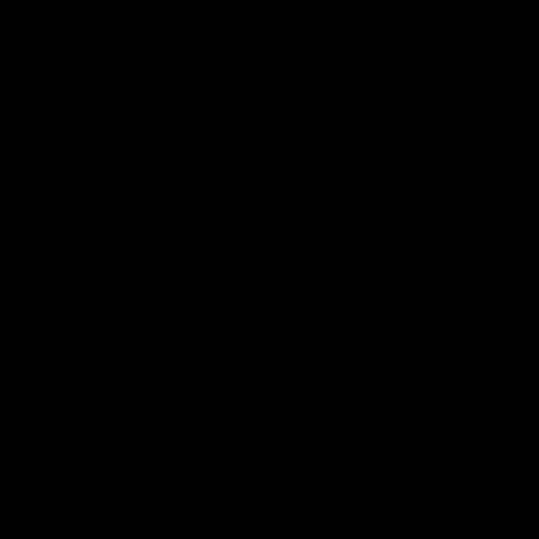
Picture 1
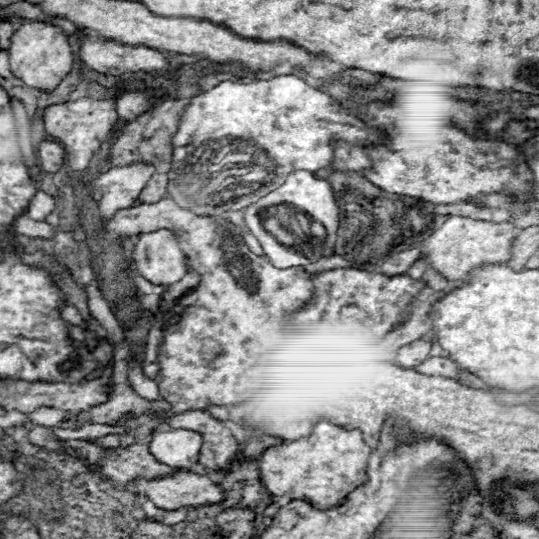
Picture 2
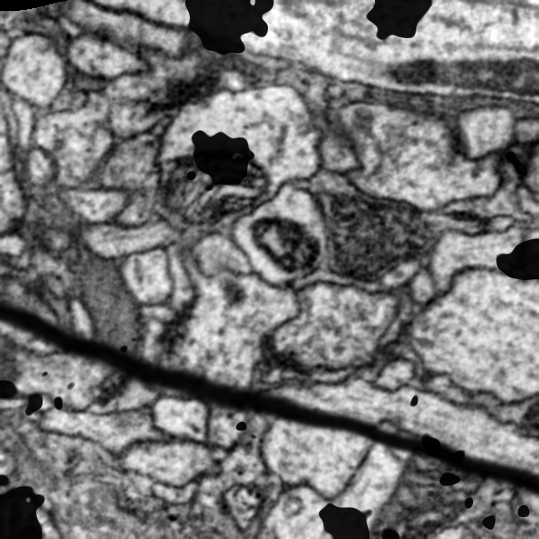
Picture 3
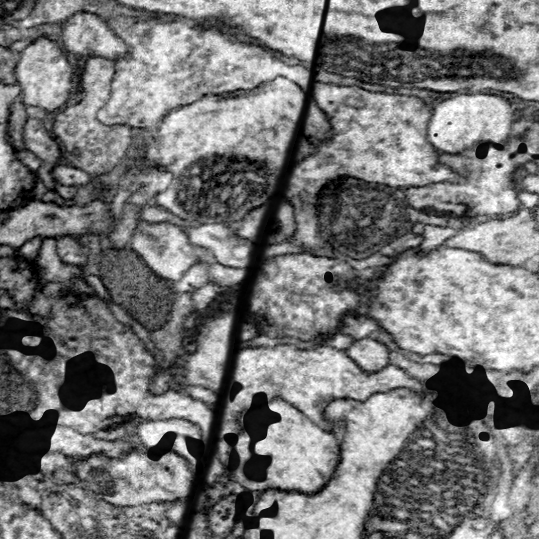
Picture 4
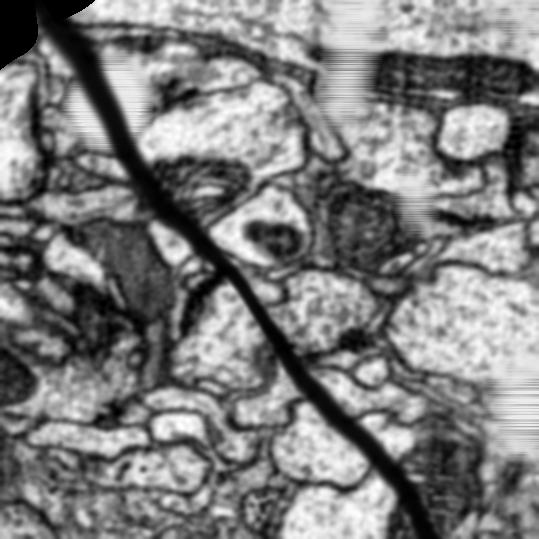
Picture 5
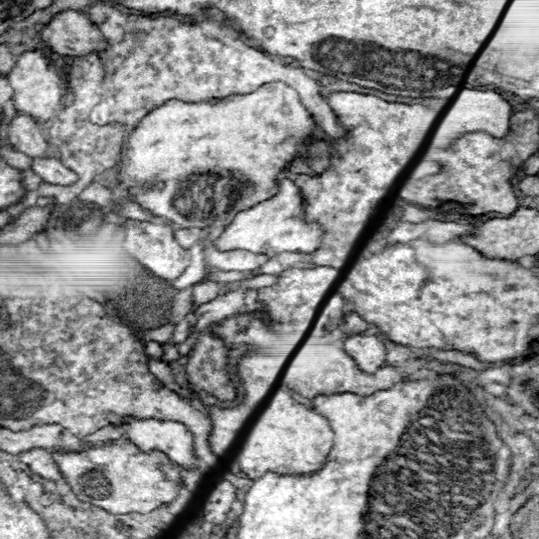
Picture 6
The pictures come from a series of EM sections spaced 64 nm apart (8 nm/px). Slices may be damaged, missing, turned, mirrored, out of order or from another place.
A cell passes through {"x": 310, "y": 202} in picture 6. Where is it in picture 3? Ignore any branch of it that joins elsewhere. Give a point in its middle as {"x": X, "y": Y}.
{"x": 409, "y": 156}

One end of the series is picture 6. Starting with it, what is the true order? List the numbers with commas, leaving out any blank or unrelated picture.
6, 4, 5, 3, 2

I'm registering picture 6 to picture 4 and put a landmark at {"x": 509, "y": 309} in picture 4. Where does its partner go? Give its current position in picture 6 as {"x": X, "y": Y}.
{"x": 509, "y": 306}

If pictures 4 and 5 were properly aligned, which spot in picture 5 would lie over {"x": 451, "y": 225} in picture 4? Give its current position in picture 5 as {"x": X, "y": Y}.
{"x": 449, "y": 237}

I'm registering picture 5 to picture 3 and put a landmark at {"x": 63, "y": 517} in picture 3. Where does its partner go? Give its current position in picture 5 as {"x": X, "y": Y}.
{"x": 64, "y": 530}

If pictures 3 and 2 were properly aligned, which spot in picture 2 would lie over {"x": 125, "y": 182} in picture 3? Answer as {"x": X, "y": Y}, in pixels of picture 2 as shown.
{"x": 130, "y": 168}

